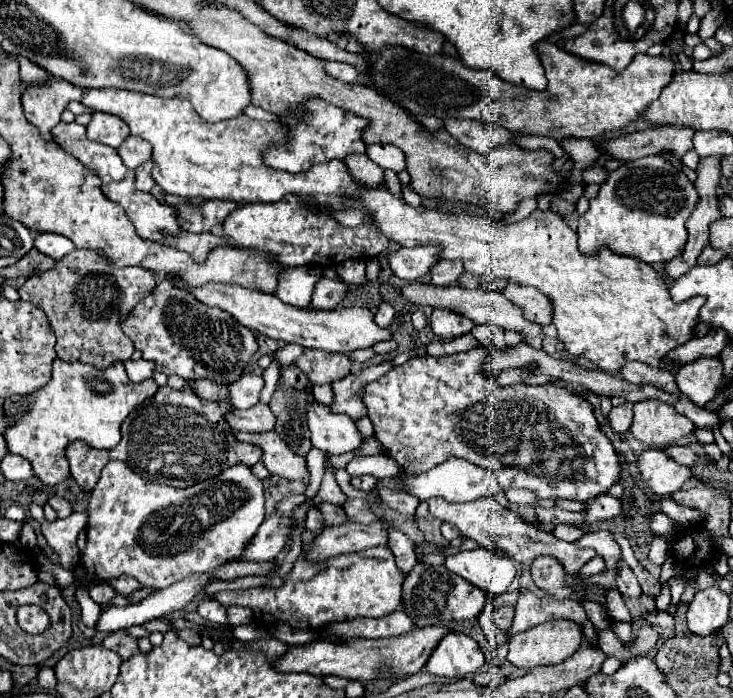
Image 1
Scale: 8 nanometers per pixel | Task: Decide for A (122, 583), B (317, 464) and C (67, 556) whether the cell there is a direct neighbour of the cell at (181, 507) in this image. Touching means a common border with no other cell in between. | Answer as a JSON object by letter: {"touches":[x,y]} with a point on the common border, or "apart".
{"A":{"touches":[127,575]},"B":"apart","C":{"touches":[86,520]}}

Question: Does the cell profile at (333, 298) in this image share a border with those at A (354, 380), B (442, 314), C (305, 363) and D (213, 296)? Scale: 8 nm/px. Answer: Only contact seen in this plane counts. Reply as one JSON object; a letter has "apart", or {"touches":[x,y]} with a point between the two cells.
{"A":"apart","B":"apart","C":"apart","D":{"touches":[322,309]}}

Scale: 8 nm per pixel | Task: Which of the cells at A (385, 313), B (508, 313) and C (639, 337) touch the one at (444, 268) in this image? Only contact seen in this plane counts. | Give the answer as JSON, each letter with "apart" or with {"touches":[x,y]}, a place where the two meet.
{"A":"apart","B":{"touches":[442,285]},"C":{"touches":[454,261]}}

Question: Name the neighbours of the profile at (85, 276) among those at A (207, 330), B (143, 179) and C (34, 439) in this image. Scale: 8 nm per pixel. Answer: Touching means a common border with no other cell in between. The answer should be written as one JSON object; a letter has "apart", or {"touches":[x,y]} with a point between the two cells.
{"A":{"touches":[131,312]},"B":"apart","C":{"touches":[89,363]}}

